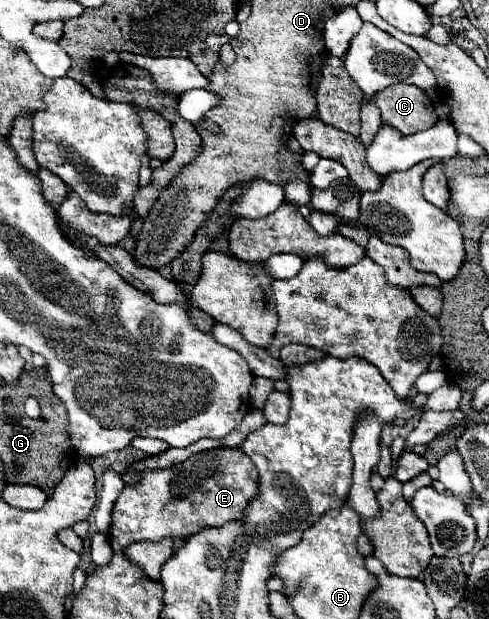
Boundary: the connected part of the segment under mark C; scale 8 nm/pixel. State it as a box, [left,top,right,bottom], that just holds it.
[376,84,438,134]

